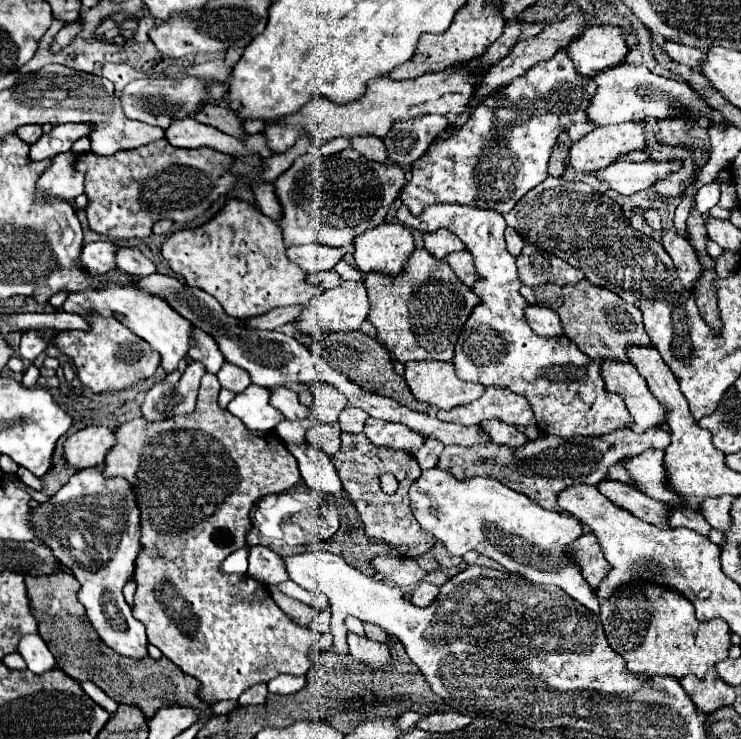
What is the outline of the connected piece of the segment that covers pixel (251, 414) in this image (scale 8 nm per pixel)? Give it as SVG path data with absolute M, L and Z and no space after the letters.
M250 385L228 403L228 411L242 419L242 423L250 431L272 431L284 419L284 415L278 409L274 409L268 403L268 399L268 389Z

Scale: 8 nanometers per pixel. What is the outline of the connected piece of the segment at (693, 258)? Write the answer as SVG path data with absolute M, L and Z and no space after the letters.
M670 229L662 231L662 245L668 251L668 255L672 257L674 269L676 269L682 285L690 293L694 293L696 281L702 273L702 265L698 261L696 251L692 249L692 245L682 235L678 235L676 231L670 231Z

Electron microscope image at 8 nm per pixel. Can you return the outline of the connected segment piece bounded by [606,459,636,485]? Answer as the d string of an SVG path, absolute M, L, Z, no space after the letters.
M622 459L622 461L618 461L618 463L614 463L610 469L608 469L608 475L606 475L606 479L610 479L610 481L620 481L620 483L626 483L626 485L636 485L634 483L634 479L630 477L630 473L626 471L626 467L624 467L624 463L626 463L628 459Z

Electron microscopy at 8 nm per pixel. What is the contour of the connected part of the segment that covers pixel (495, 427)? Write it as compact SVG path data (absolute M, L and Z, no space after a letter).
M498 419L482 421L480 427L482 427L486 433L490 433L492 441L494 441L496 445L508 445L508 447L514 447L514 449L516 449L516 447L522 447L522 445L528 441L526 435L520 433L516 427L512 427L512 425L508 425L508 423L502 423L502 421L498 421Z

